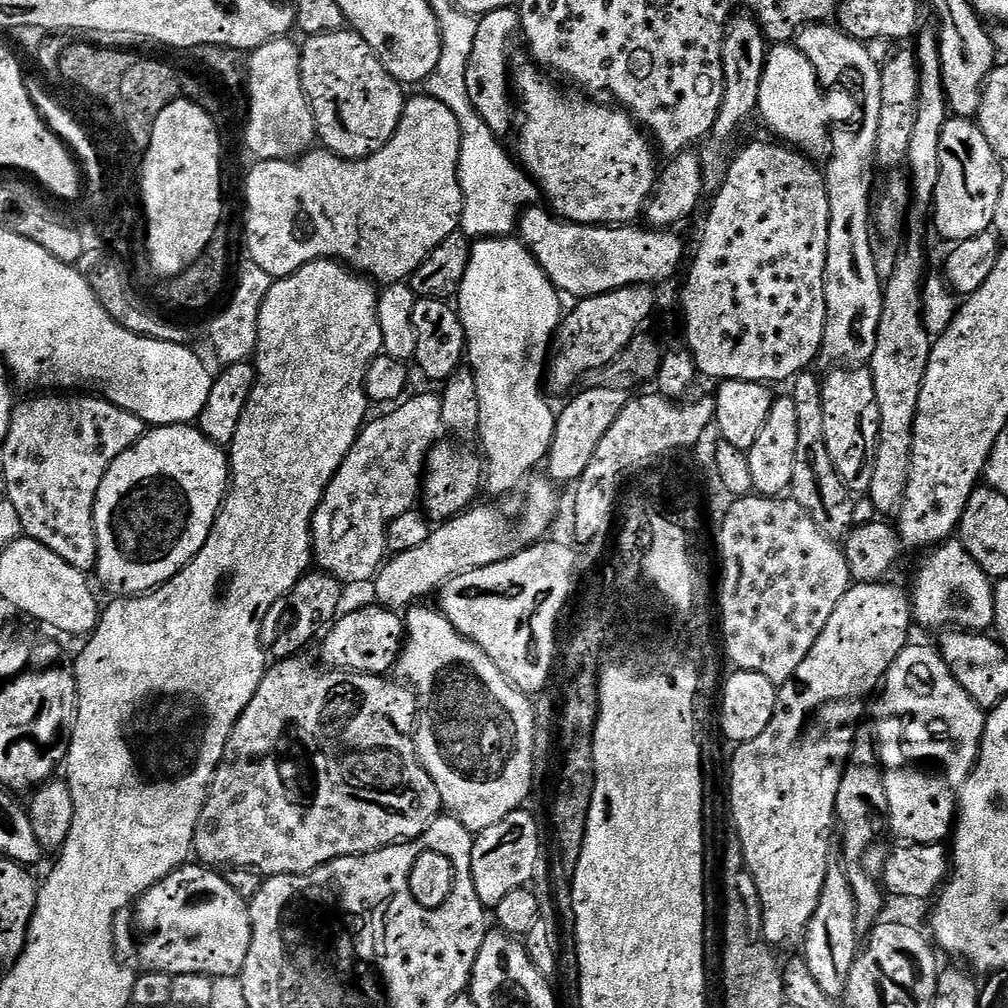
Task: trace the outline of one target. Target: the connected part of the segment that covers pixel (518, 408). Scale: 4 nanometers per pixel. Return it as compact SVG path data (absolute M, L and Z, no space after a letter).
M491 236L488 240L473 243L470 266L466 266L466 278L462 278L458 293L459 300L460 321L468 343L466 364L478 382L478 440L484 443L482 456L486 461L486 492L500 496L503 492L514 491L516 487L517 491L539 469L536 467L540 463L541 467L549 457L557 413L552 412L548 405L549 397L542 385L546 380L552 342L562 319L562 296L520 239Z

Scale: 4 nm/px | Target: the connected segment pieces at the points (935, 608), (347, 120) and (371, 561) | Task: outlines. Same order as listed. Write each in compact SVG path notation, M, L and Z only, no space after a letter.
M953 538L951 540L945 540L942 544L937 544L936 547L931 549L925 556L928 557L920 564L920 577L916 580L916 596L914 592L914 603L912 605L912 615L915 623L919 625L919 627L921 624L924 628L940 628L939 630L948 630L955 626L957 629L966 632L983 633L985 630L991 629L996 622L996 615L994 614L994 594L996 593L994 580L993 577L986 574L986 570L982 570L982 566L978 566L978 562L974 562L974 558L970 558L966 546L961 544L959 539Z
M354 31L327 32L309 36L303 42L305 44L300 48L302 86L316 119L319 143L327 151L333 152L335 156L343 156L346 160L364 160L380 152L398 130L398 122L404 113L406 95L401 83L387 72L376 51Z
M435 391L433 393L424 392L421 396L414 397L413 400L407 400L408 399L405 399L403 402L397 403L391 410L385 411L388 412L385 416L380 416L377 420L375 420L375 418L369 419L367 423L365 423L360 437L356 439L354 446L350 450L350 454L346 454L346 458L342 462L338 474L334 474L330 486L326 486L322 502L318 506L318 510L312 519L312 555L315 563L318 565L319 571L327 572L328 575L348 586L351 586L351 584L364 584L367 580L368 583L375 581L376 573L380 571L382 565L385 563L386 553L388 552L388 527L394 522L394 518L398 518L398 514L406 514L417 507L418 501L422 496L422 481L428 463L428 453L431 452L432 447L438 443L444 432L442 402Z

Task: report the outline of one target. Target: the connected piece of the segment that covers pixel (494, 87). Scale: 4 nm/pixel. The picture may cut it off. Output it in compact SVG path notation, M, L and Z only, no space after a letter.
M516 8L494 10L478 19L478 34L474 37L474 51L470 54L470 66L466 70L466 90L470 93L470 102L474 102L474 110L482 114L482 122L490 126L497 134L513 131L514 128L514 92L510 87L510 64L508 68L508 43L520 32L520 14Z

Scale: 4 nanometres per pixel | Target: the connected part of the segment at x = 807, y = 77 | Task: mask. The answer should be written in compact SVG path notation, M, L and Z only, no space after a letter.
M791 43L777 44L769 51L768 61L762 74L758 116L761 116L768 123L769 130L776 135L773 137L779 138L785 145L791 146L805 154L820 152L823 148L825 151L830 144L830 129L833 127L832 120L841 119L840 121L843 121L845 119L843 98L845 99L839 91L825 91L818 74L814 70L814 66L810 66L806 54L799 52Z

